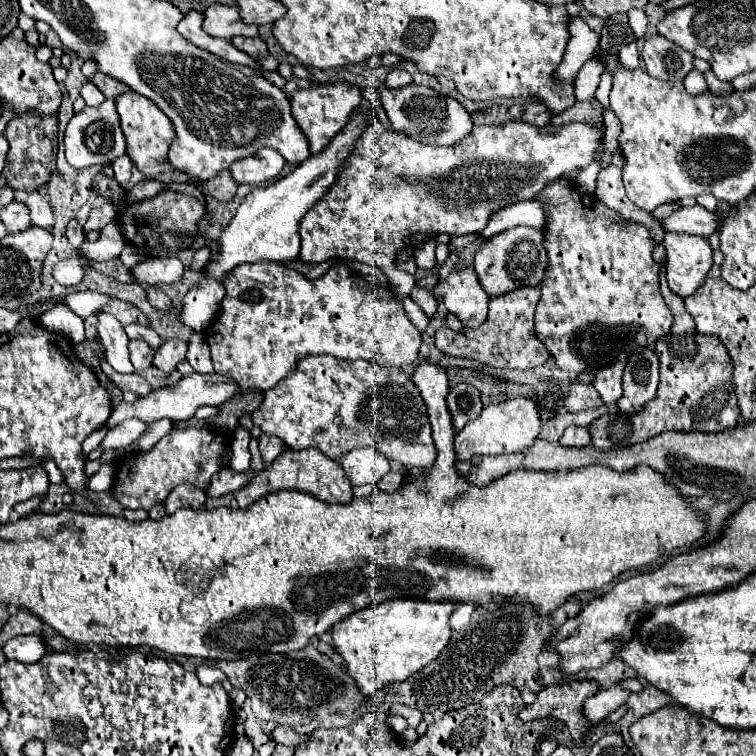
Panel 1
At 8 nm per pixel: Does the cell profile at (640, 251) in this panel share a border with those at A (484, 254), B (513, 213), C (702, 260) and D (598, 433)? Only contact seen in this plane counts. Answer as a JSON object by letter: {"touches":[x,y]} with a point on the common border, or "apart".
{"A":{"touches":[546,256]},"B":{"touches":[542,212]},"C":{"touches":[665,268]},"D":{"touches":[670,310]}}

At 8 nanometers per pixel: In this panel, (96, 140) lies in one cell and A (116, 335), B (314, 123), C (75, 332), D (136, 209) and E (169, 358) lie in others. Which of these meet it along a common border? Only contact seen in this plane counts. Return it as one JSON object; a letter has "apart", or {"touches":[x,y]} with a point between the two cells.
{"A":"apart","B":"apart","C":"apart","D":"apart","E":"apart"}

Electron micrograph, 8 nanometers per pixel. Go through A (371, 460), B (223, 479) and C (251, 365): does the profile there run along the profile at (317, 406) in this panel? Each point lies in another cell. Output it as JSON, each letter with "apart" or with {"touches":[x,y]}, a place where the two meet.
{"A":{"touches":[371,447]},"B":"apart","C":{"touches":[337,359]}}

